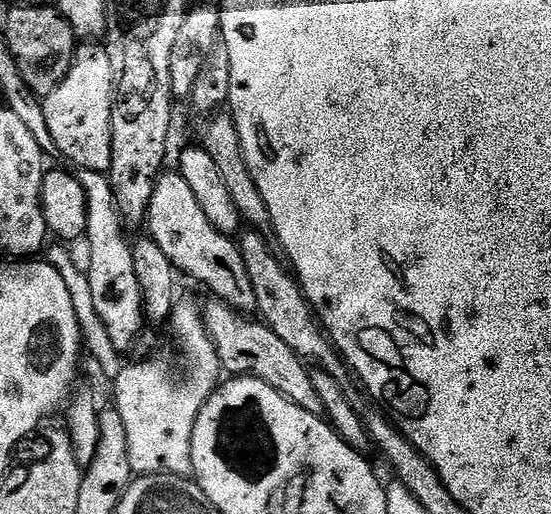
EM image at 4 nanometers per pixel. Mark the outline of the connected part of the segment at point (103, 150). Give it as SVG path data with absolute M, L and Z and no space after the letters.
M83 40L75 47L69 72L55 88L42 99L46 127L53 136L64 159L71 161L72 167L79 170L107 174L111 169L111 109L115 99L113 88L113 64L109 64L109 52L99 40Z

